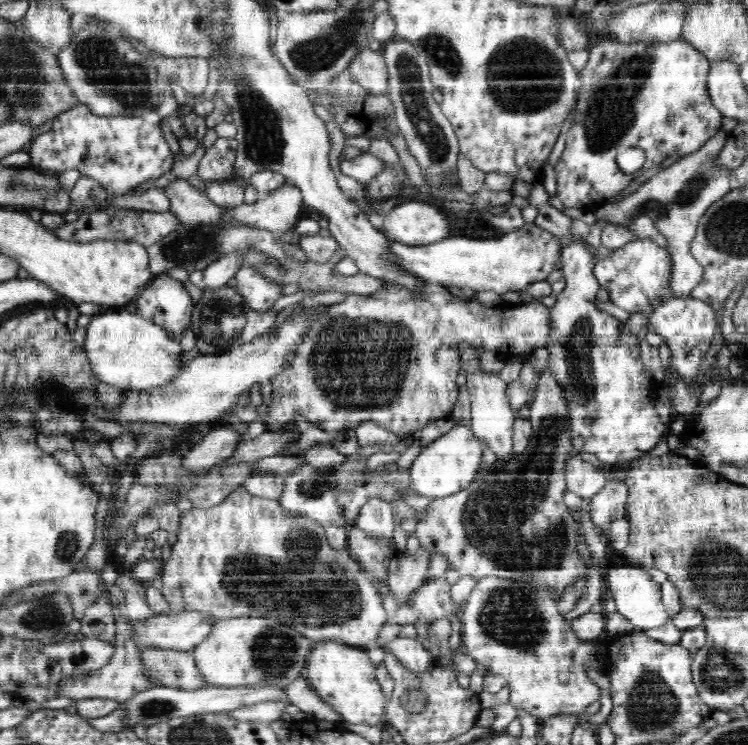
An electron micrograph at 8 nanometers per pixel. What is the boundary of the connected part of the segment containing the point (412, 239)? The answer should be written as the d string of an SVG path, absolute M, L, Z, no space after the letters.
M417 200L397 204L384 214L381 231L388 240L417 246L450 238L446 211Z

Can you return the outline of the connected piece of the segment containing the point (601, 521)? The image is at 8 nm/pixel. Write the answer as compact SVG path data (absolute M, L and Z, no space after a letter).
M619 480L607 481L604 489L590 500L590 519L596 529L626 516L628 486Z

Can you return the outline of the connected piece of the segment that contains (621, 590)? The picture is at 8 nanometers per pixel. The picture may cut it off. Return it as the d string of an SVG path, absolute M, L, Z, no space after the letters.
M632 564L610 567L608 576L604 579L605 590L609 590L617 606L617 612L625 616L634 626L642 632L650 628L658 628L668 622L667 610L661 599L661 585L644 570L644 565Z

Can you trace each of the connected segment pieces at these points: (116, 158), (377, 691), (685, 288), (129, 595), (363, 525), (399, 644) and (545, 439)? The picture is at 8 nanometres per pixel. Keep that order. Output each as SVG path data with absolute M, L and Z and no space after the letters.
M79 105L53 119L52 128L38 135L29 150L30 162L40 170L59 170L59 173L75 168L81 176L97 180L109 195L124 194L146 180L160 178L170 172L174 154L162 136L160 125L146 123L139 116L96 116L84 105Z
M335 639L320 642L314 652L309 652L304 675L312 690L339 712L347 723L377 726L382 724L388 698L382 692L376 680L376 665L370 661L366 648L350 648L350 645L338 644Z
M723 129L718 130L718 134L705 142L702 148L698 147L696 152L690 151L669 167L662 168L648 182L644 182L640 188L623 199L615 203L605 202L594 211L599 220L605 220L605 224L622 224L622 228L625 220L634 215L646 214L655 222L670 245L667 250L673 262L673 269L669 280L669 294L673 298L686 298L692 289L702 282L704 276L704 269L690 254L690 242L700 218L714 202L732 190L729 181L730 170L726 165L718 163L727 134Z
M120 573L114 584L124 592L126 615L130 619L144 620L156 615L147 605L146 590L139 580L134 580L129 573Z
M369 499L361 508L355 524L370 538L383 538L388 543L393 542L396 511L390 503L382 499Z
M398 636L386 645L408 670L426 671L435 666L431 654L415 638Z
M546 367L542 374L539 375L538 386L535 390L535 396L533 401L529 404L530 416L529 421L532 427L532 438L530 438L530 444L526 448L526 452L522 454L514 454L509 462L499 465L488 473L484 478L472 482L464 490L456 492L445 498L436 498L427 508L427 514L425 518L417 524L415 529L415 536L419 540L420 545L424 545L424 548L428 549L433 554L444 555L451 568L457 570L460 576L470 576L475 579L476 582L482 581L485 577L498 577L514 582L521 582L534 587L544 587L552 597L560 598L567 593L567 589L572 585L575 585L580 578L585 577L588 571L588 562L584 562L584 528L582 528L582 522L580 518L576 518L576 514L573 510L564 503L564 495L568 493L567 482L565 481L566 460L572 455L573 441L570 437L570 407L568 407L568 401L566 401L566 395L564 395L564 389L558 385L558 381L553 380L552 373L549 372L549 367Z

